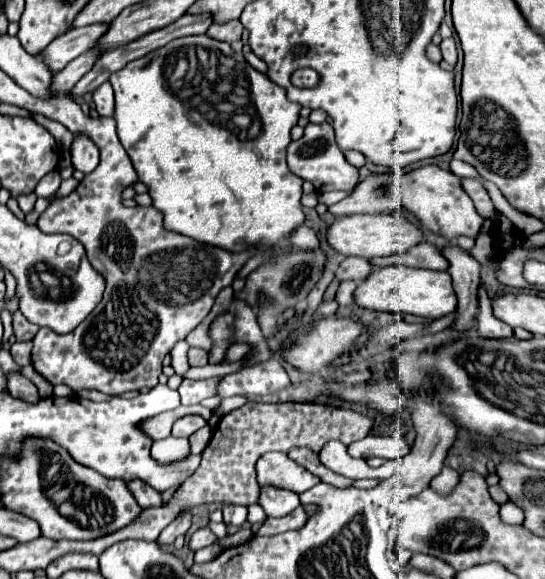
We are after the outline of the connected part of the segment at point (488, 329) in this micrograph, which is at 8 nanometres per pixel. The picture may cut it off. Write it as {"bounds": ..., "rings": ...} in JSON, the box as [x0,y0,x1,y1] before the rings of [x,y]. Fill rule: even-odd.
{"bounds":[477,289,513,339],"rings":[[[479,289],[479,313],[477,313],[477,333],[481,337],[487,337],[487,339],[497,339],[497,337],[511,337],[513,335],[513,329],[499,321],[497,317],[491,315],[491,299],[485,297],[481,299],[481,289]]]}

